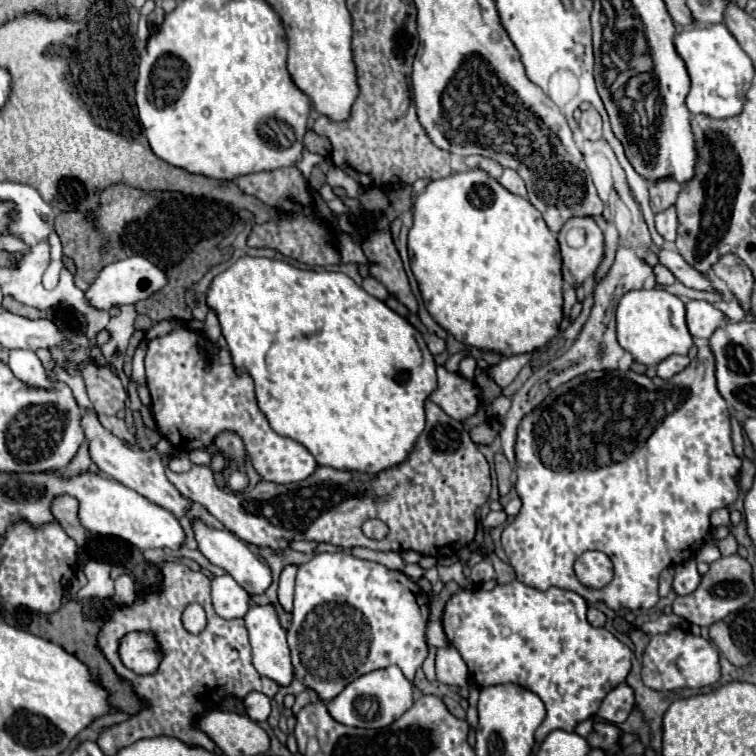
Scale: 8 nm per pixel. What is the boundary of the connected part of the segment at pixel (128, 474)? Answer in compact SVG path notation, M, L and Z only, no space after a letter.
M84 408L82 410L82 418L80 418L80 426L84 430L84 440L88 442L88 454L90 454L90 460L110 478L122 482L124 486L136 490L138 494L146 496L150 502L170 510L174 516L182 516L188 506L190 506L190 500L184 498L172 484L170 480L166 478L164 474L164 466L162 466L162 460L160 456L162 454L170 454L172 452L172 444L162 438L158 442L158 446L154 450L138 450L138 448L132 448L132 446L126 446L118 436L114 436L110 430L106 430L102 426L102 422L98 420L96 412L94 410L88 410Z

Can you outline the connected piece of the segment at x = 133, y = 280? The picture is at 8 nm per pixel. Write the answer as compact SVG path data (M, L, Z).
M132 256L114 264L108 264L98 278L90 284L90 288L84 292L84 300L88 306L96 308L96 310L110 310L114 306L124 306L124 304L136 304L138 300L148 298L150 294L154 294L156 290L160 290L166 284L166 274L156 268L150 260L146 260L144 256Z

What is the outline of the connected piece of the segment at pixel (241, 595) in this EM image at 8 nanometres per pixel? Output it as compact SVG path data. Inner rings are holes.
M216 576L212 580L214 610L222 618L242 618L250 606L250 594L230 576Z

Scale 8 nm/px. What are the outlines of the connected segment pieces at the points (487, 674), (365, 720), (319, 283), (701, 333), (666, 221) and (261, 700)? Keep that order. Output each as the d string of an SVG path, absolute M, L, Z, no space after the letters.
M518 580L510 584L500 584L490 592L484 592L480 588L462 588L446 604L444 632L448 636L448 642L468 664L478 686L514 682L536 692L542 698L546 706L546 716L542 726L536 730L536 742L542 742L552 730L572 732L580 720L596 714L608 690L624 682L630 672L630 648L606 628L590 626L586 620L586 610L586 600L572 590L550 588L546 592L540 592L536 588L524 586Z
M388 666L356 678L336 698L324 704L330 716L344 726L384 728L384 726L390 726L394 720L398 720L412 706L412 684L404 678L398 666Z
M242 256L238 258L228 270L218 274L210 290L206 294L206 304L216 310L222 334L228 342L228 348L232 352L234 366L238 370L246 368L254 380L256 386L256 400L260 410L264 412L268 424L272 430L280 436L288 436L302 446L310 450L310 454L316 458L320 466L332 466L336 470L348 470L348 472L366 472L366 474L378 474L382 470L388 470L392 466L398 466L408 458L408 454L414 450L414 444L418 436L424 430L426 414L424 414L424 402L430 398L430 394L438 388L436 382L436 362L430 354L422 334L400 314L390 310L382 300L370 296L366 290L362 290L352 278L348 278L342 272L314 272L314 270L300 270L296 266L290 266L280 260L270 258L252 258Z
M690 300L686 304L686 322L694 338L710 338L710 334L726 322L726 316L704 300Z
M670 206L670 208L656 214L656 230L662 234L664 240L668 240L668 242L676 240L678 218L676 218L676 208L674 206Z
M250 692L244 698L244 706L246 706L246 714L256 722L264 722L270 716L270 698L262 692Z

